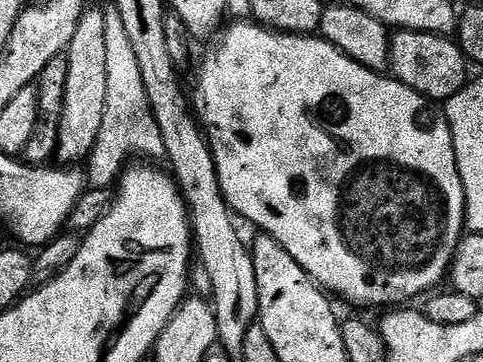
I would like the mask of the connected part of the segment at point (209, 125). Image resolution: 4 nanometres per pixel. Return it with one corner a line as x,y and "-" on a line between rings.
239,20
234,24
236,26
228,25
222,31
223,39
215,54
200,64
195,100
193,96
193,114
211,145
227,205
240,219
248,218
253,225
259,226
255,228
273,236
273,240
277,240
277,244
281,244
281,248
285,248
285,252
289,252
289,256
293,256
293,260
297,260
297,264
301,264
301,268
305,268
307,275
324,291
340,294
355,306
399,308
406,303
403,302
406,298
430,295
438,287
435,285
448,277
467,224
465,188
461,184
461,172
457,172
457,152
453,152
453,136
449,132
446,113
436,103
413,92
413,88
398,82
394,76
357,64
357,60
345,56
345,52
326,42
322,36
281,34
251,20

